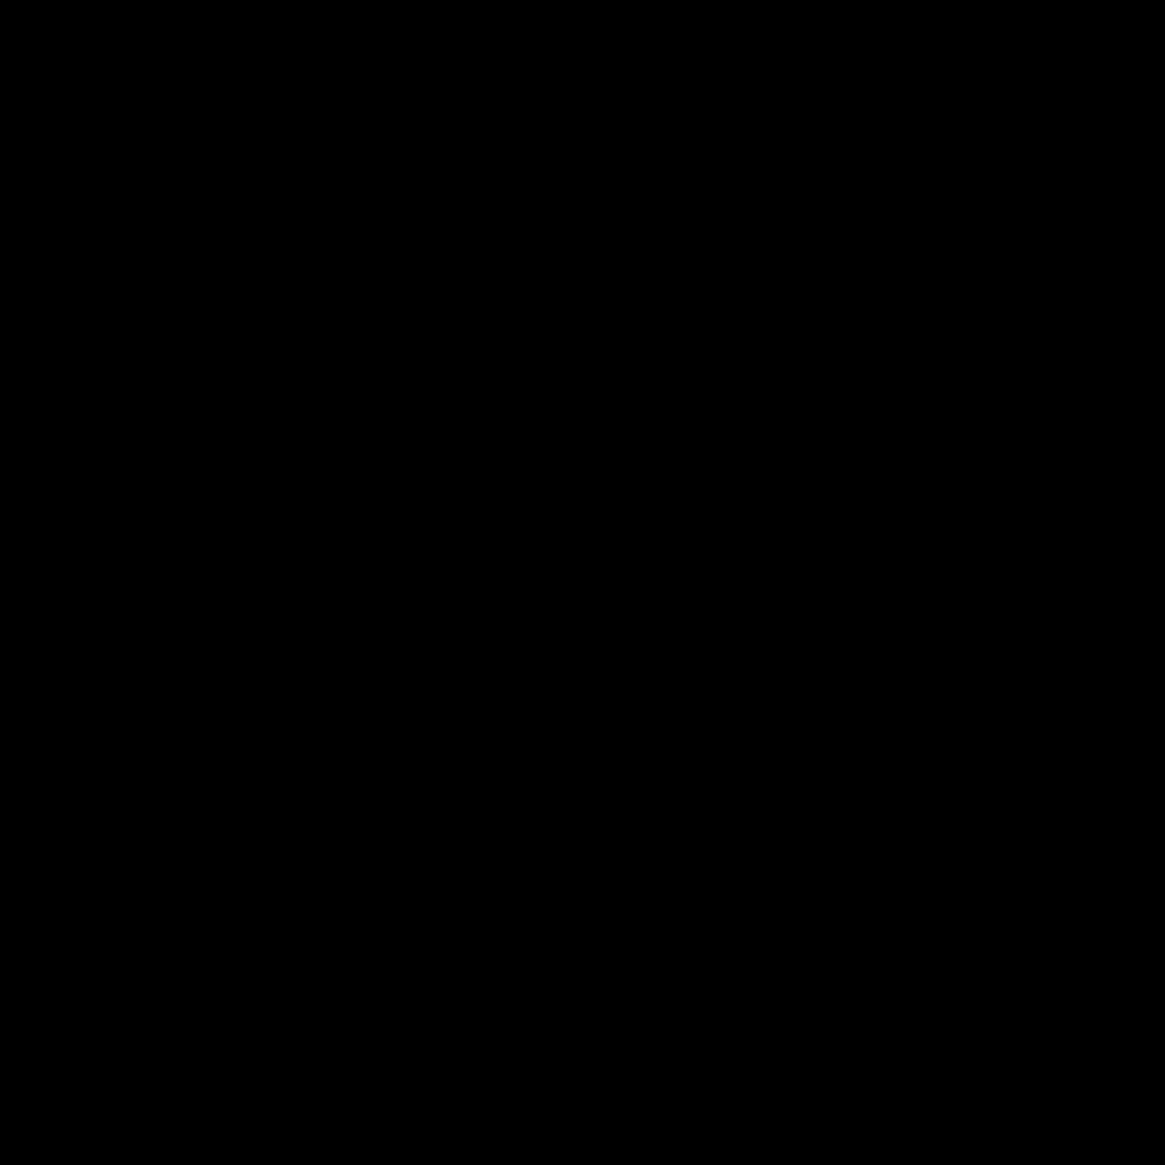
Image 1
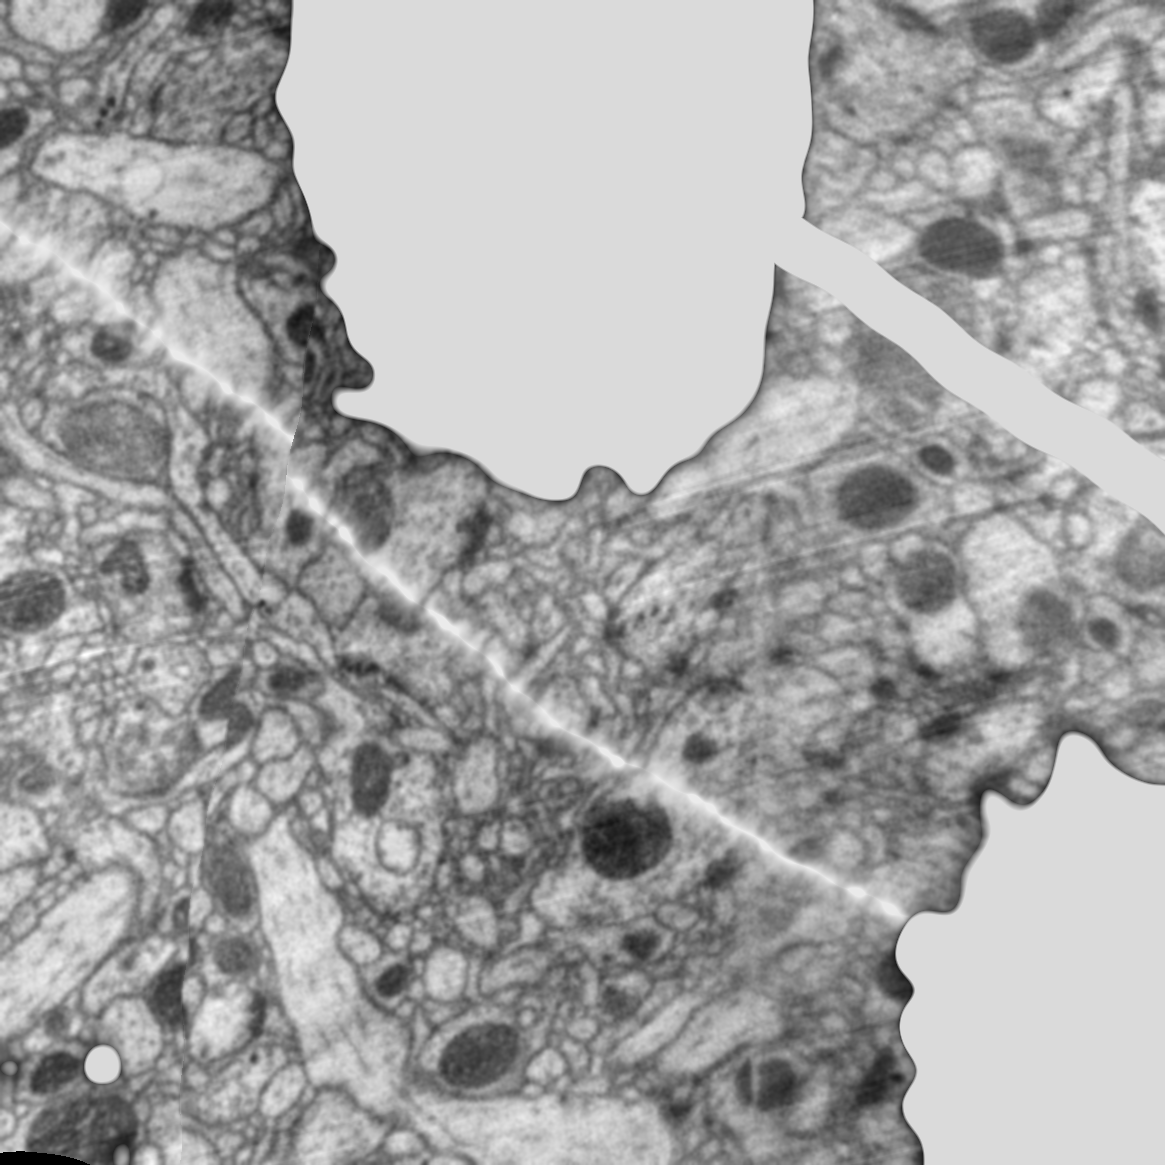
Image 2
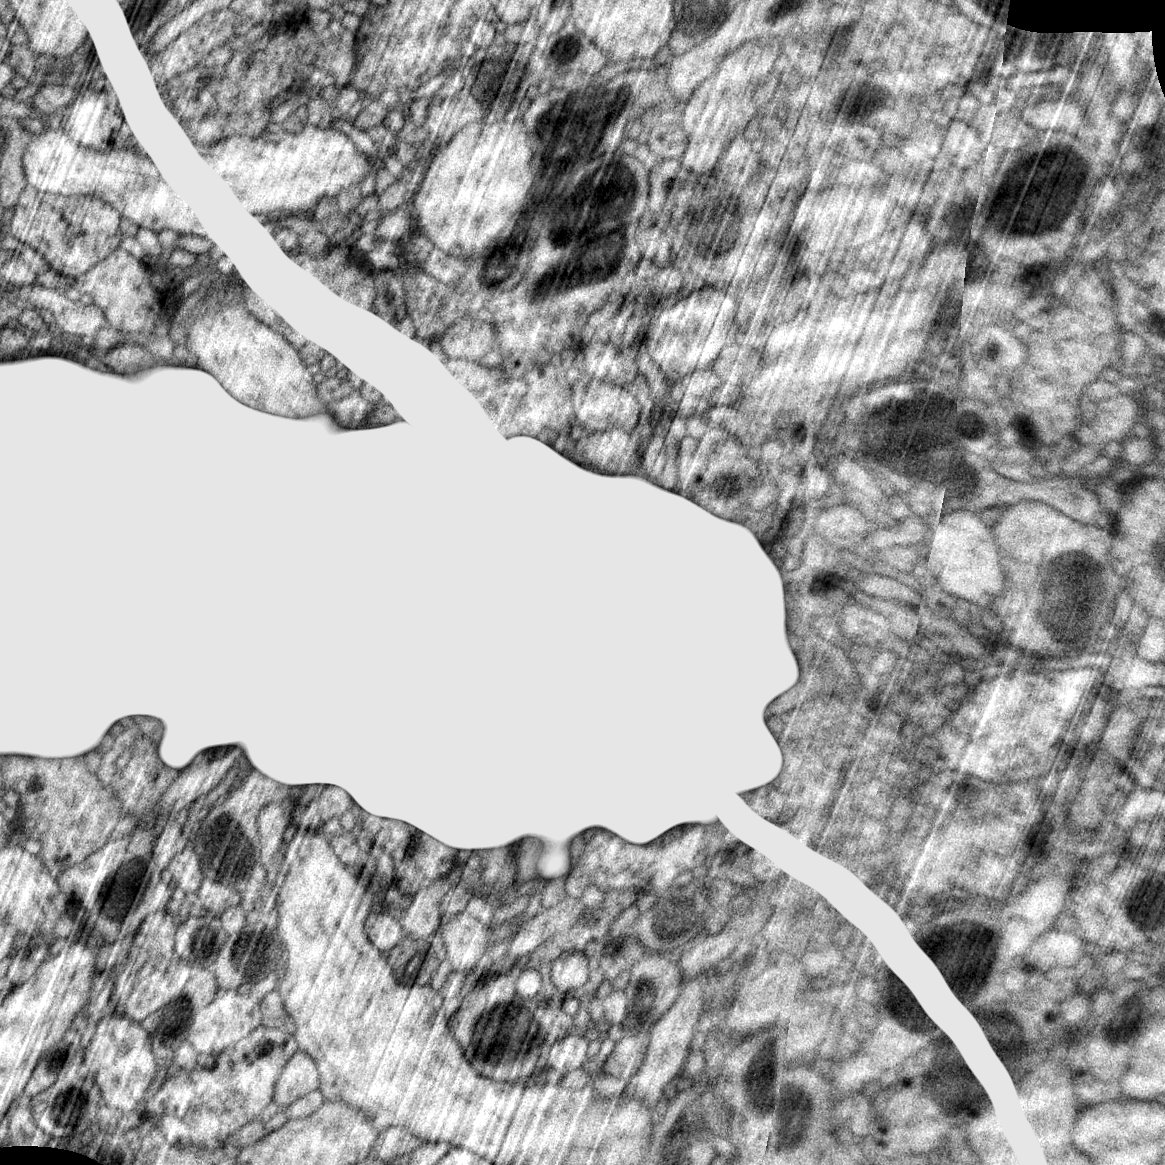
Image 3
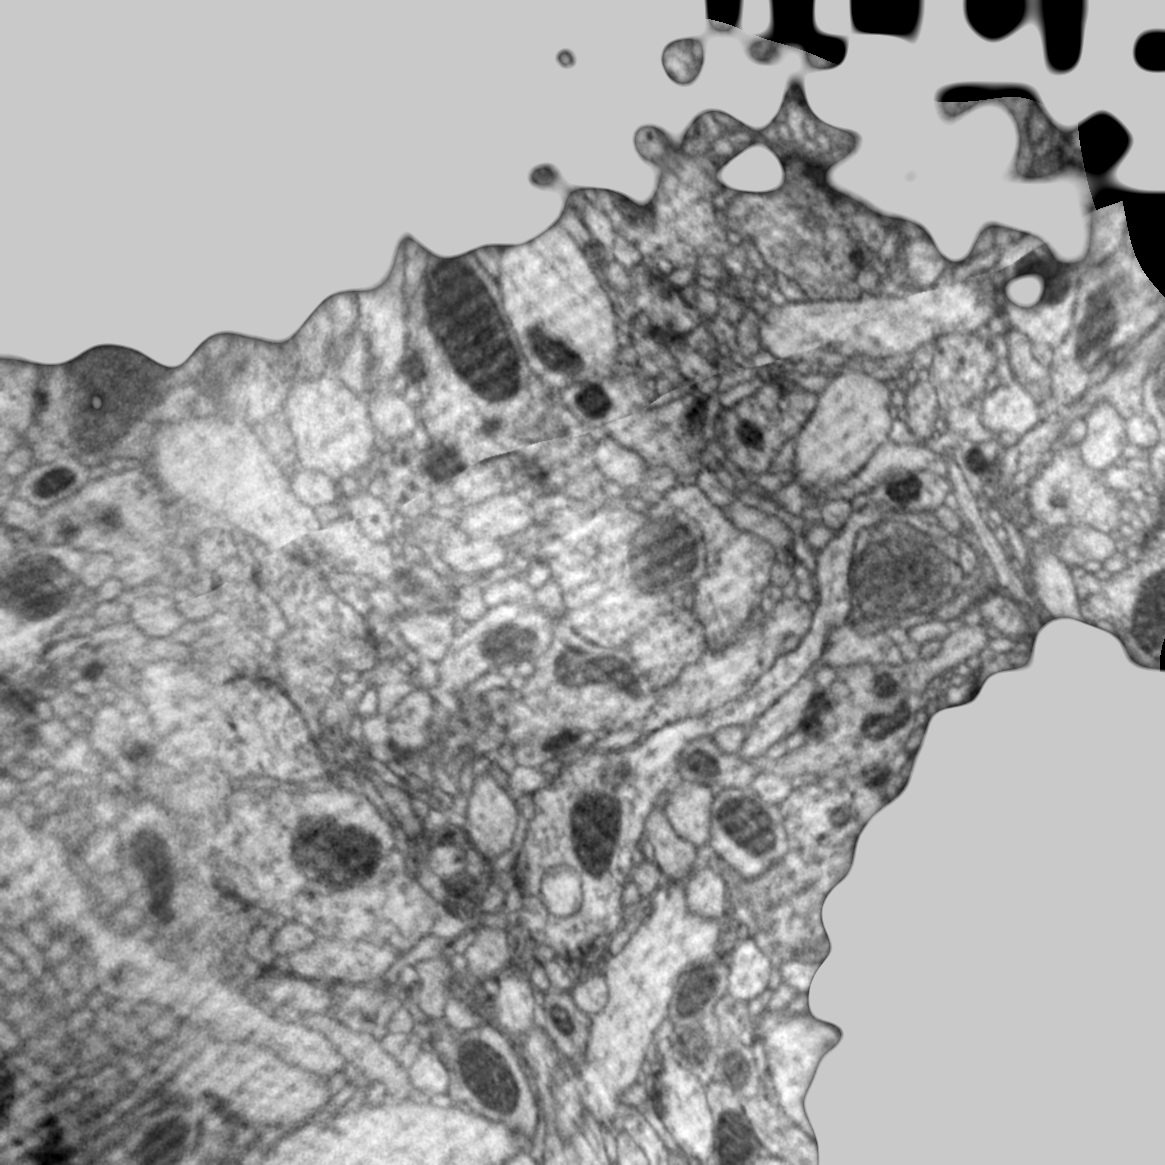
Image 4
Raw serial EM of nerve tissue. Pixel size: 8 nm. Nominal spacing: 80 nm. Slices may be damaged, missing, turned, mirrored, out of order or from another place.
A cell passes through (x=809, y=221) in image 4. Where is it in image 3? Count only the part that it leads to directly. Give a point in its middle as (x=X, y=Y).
(x=245, y=87)

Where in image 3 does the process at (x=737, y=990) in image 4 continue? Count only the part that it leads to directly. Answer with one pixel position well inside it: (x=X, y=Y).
(x=185, y=873)

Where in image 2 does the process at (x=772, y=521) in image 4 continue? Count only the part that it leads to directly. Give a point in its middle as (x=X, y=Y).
(x=307, y=457)

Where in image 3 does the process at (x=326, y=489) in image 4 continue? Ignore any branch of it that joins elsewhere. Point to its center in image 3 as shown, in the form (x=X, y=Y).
(x=736, y=363)

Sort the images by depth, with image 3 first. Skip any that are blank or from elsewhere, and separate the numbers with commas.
3, 2, 4

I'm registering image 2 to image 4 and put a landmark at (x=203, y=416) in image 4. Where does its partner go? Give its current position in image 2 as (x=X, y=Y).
(x=803, y=382)

